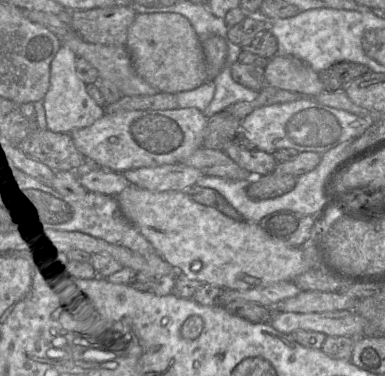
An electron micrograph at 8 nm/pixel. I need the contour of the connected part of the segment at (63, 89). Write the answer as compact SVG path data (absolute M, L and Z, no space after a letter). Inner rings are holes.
M62 46L50 65L50 86L42 102L46 112L47 130L55 133L71 133L90 126L105 114L104 107L97 105L87 94L86 84L76 72L76 59L77 56L71 49Z

